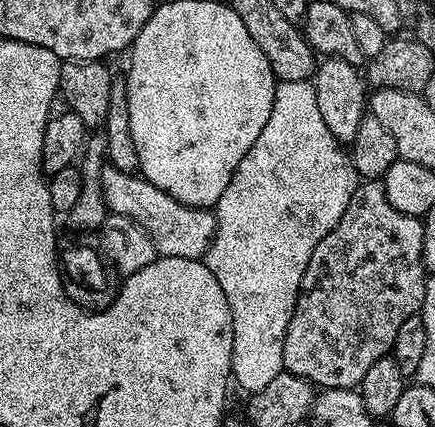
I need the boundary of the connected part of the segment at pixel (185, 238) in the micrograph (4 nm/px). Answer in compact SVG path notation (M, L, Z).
M112 166L103 169L103 195L107 212L131 218L136 225L146 230L159 256L184 257L187 261L198 261L205 256L214 234L218 232L218 221L213 210L204 207L189 207L176 197L156 189L141 174L121 171Z

